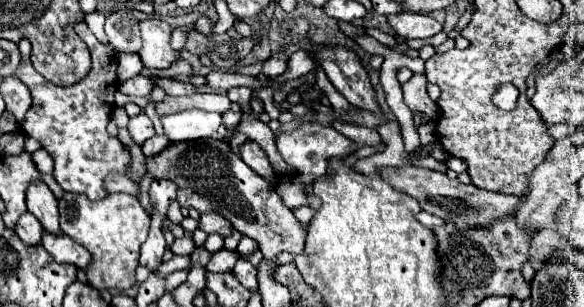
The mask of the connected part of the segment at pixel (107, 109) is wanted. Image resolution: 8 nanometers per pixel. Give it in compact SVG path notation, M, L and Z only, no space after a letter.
M79 22L75 26L75 32L87 44L93 56L93 66L87 78L75 82L75 86L71 88L55 86L47 82L43 76L39 76L29 60L29 54L31 54L29 40L23 38L19 42L23 62L19 66L17 76L31 90L31 98L33 98L33 104L23 122L23 132L31 138L37 138L41 146L51 154L55 162L53 176L65 192L83 192L91 200L101 200L109 194L105 190L107 176L113 176L113 174L127 176L131 168L129 150L117 138L111 138L105 130L109 124L109 114L115 106L113 92L117 90L117 74L115 74L117 54L111 52L111 48L103 46L87 28L85 22Z

